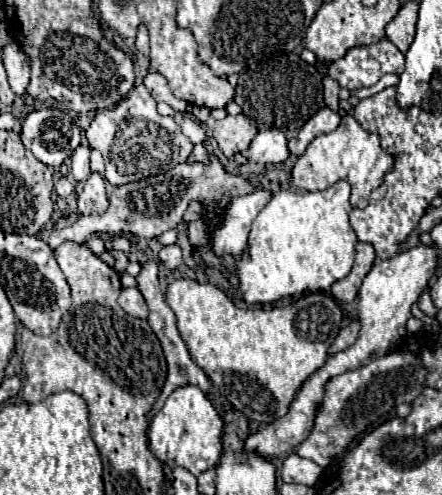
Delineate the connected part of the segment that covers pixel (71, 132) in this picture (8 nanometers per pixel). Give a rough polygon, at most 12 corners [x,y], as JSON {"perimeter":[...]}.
{"perimeter":[[61,109],[21,121],[23,145],[49,167],[77,149],[79,127]]}

